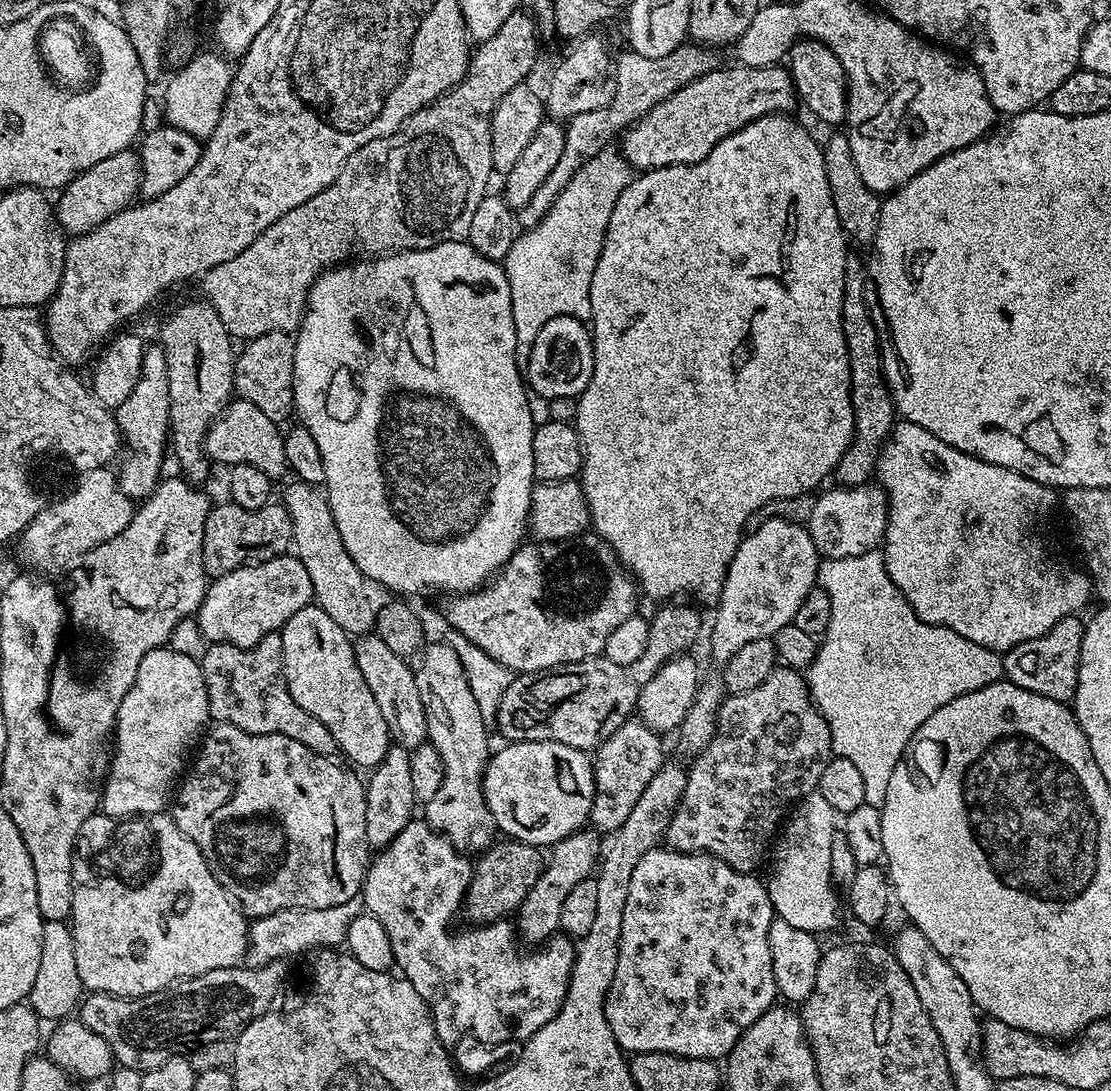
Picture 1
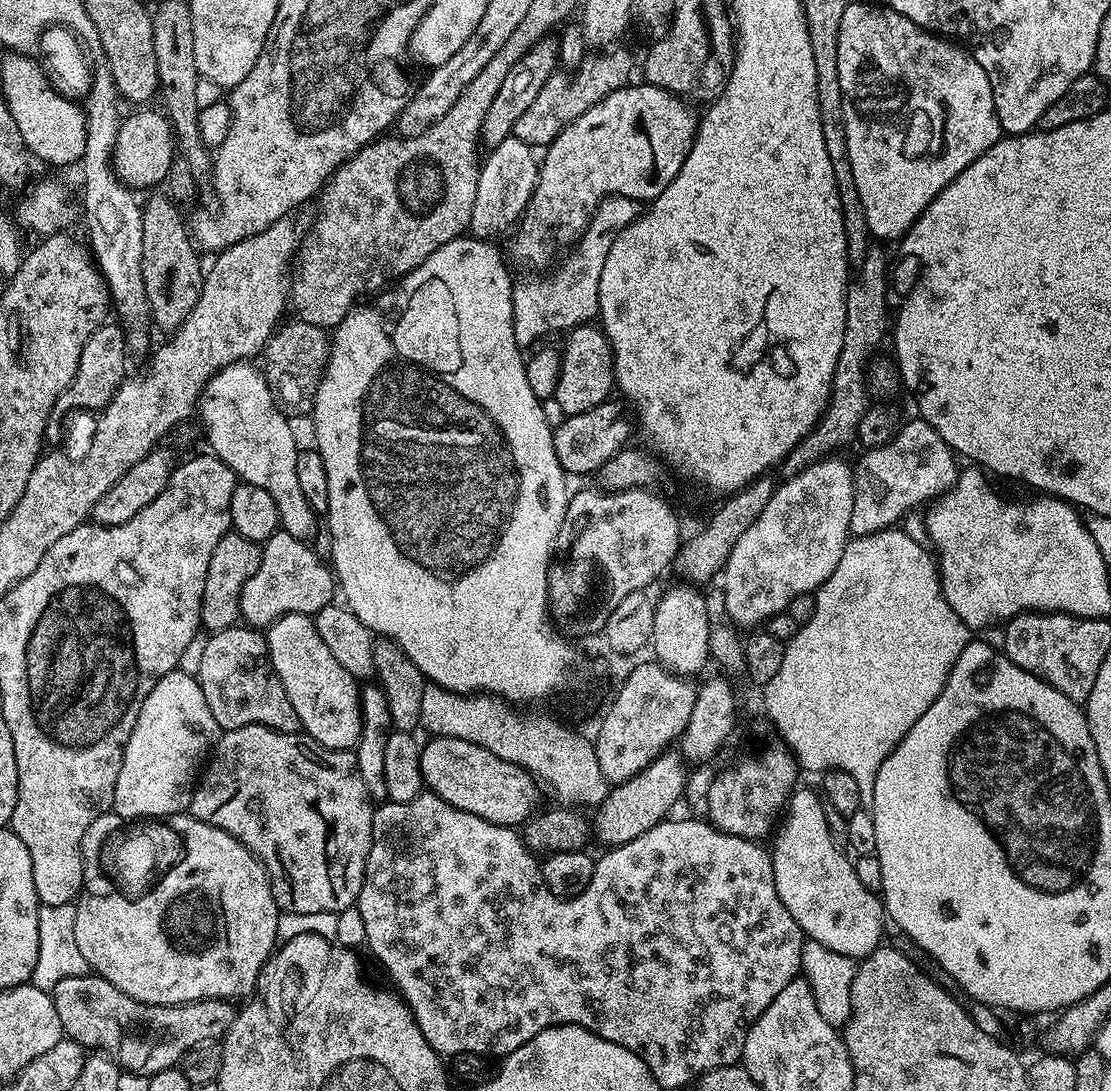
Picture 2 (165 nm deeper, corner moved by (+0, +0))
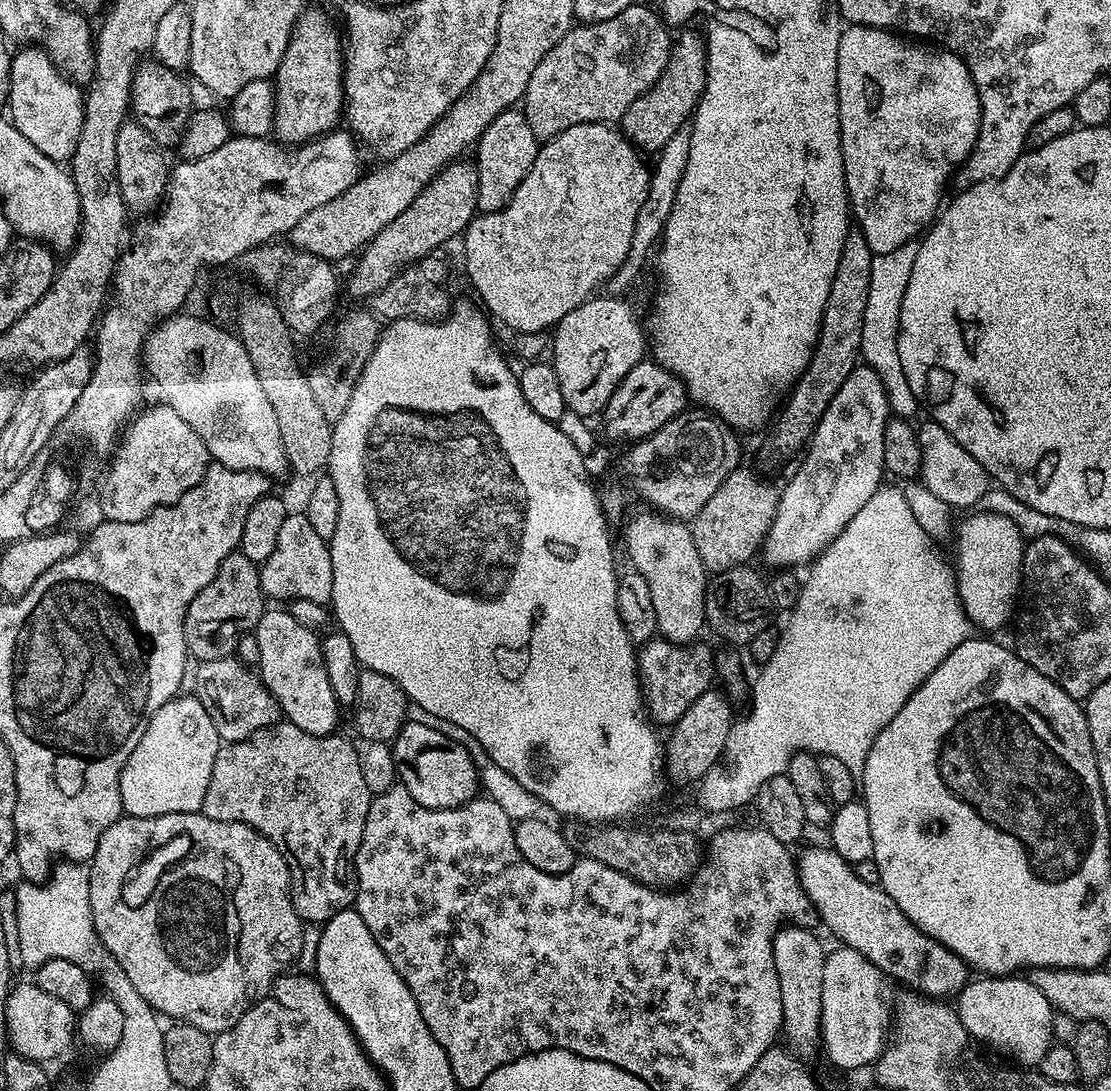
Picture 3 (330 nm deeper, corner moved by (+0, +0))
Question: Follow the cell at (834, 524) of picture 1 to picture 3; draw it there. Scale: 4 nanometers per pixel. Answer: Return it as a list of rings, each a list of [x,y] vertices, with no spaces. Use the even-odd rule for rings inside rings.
[[[927,422],[919,425],[918,433],[921,446],[921,466],[919,479],[942,502],[946,502],[954,510],[968,508],[972,510],[979,505],[980,500],[987,494],[990,487],[990,477],[982,462],[977,462],[968,451],[962,450],[954,438],[941,424]]]

